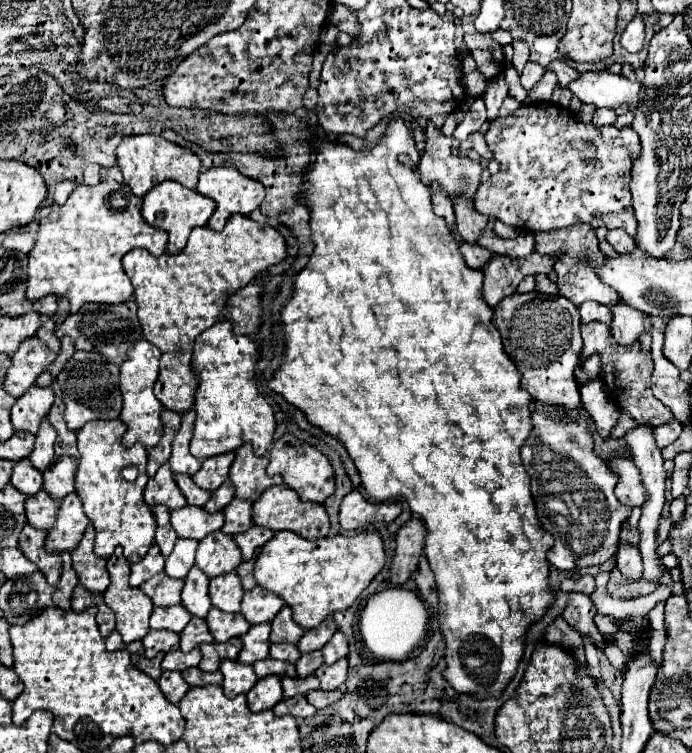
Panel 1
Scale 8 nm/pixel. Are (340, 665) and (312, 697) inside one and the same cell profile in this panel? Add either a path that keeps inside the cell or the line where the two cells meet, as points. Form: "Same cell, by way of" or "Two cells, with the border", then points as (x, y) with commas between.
Two cells, with the border (320, 689), (326, 691), (336, 690), (341, 684), (345, 683)

